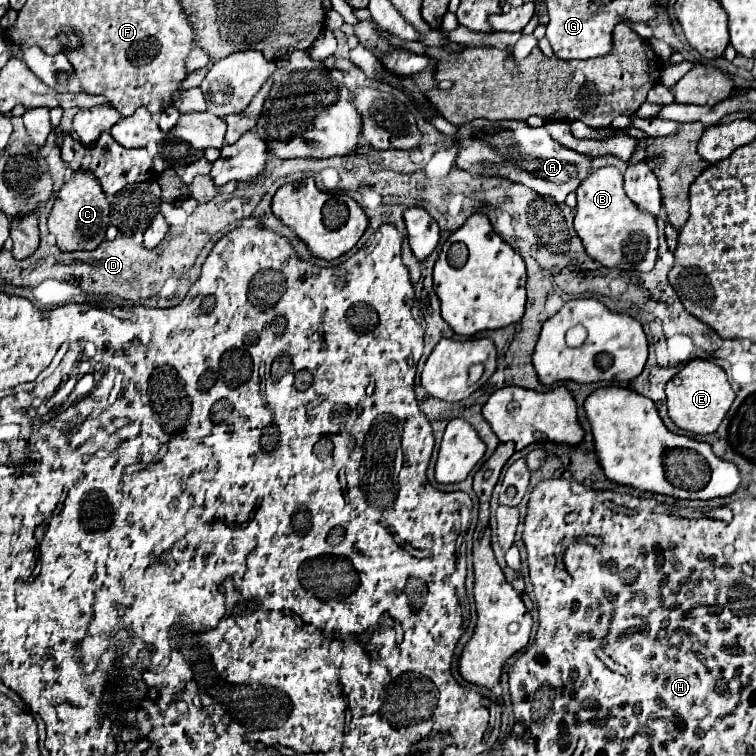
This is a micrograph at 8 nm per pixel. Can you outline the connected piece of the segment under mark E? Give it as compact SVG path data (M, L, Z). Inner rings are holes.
M694 358L690 360L668 384L666 384L666 402L668 402L668 416L672 422L694 434L712 434L718 430L720 422L724 420L728 408L732 406L734 400L734 390L726 378L726 372L708 362Z

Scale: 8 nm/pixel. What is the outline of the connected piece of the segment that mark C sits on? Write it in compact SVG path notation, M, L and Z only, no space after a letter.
M66 168L66 180L62 188L56 192L54 206L48 214L48 230L56 238L56 246L64 252L94 250L106 236L108 212L108 200L104 190L96 182L96 176L92 176L92 172L86 172L84 168Z

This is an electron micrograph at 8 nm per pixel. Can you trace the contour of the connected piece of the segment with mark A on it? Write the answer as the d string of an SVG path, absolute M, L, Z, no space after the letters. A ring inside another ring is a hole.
M472 120L470 124L464 124L464 134L458 136L456 146L458 168L470 174L500 174L512 182L532 188L540 196L550 196L556 202L564 202L564 198L594 172L592 156L570 150L550 138L544 128L530 128L526 122L518 120Z

